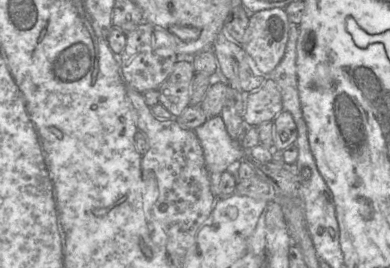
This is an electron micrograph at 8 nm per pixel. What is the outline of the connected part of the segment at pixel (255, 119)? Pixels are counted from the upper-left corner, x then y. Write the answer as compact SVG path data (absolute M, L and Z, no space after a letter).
M268 76L262 85L247 94L244 110L244 122L257 127L265 122L273 122L283 111L282 97L276 82Z

